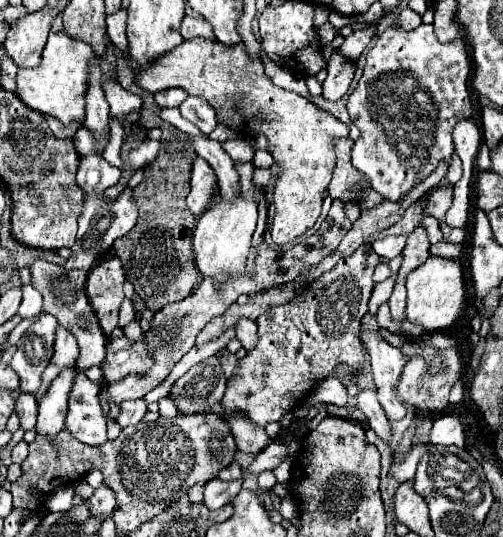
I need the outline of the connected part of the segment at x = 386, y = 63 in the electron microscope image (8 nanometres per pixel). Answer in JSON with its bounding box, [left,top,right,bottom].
[347,24,471,202]

